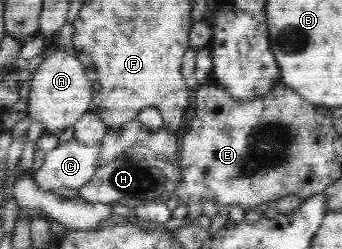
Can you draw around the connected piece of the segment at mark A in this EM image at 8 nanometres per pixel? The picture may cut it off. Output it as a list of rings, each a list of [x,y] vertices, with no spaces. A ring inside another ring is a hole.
[[[53,51],[30,77],[26,116],[33,123],[43,125],[44,135],[59,137],[67,127],[71,127],[82,115],[87,114],[93,95],[91,79],[78,58],[67,52]]]

